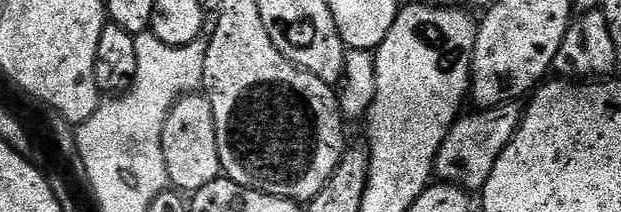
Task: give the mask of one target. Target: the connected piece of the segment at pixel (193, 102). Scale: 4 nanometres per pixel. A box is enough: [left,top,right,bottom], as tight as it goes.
[163,95,221,194]

